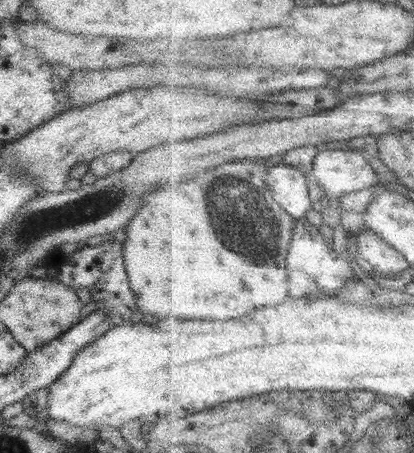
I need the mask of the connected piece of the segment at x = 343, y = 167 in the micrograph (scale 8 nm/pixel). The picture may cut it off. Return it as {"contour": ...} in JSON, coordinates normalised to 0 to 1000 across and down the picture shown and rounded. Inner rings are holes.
{"contour":[[[783,331],[761,351],[756,391],[780,411],[795,439],[894,417],[925,404],[903,369],[855,331]]]}

